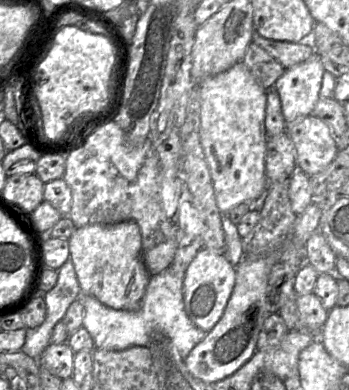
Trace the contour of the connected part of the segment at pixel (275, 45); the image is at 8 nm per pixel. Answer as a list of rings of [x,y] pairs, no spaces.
[[[255,29],[252,35],[252,42],[263,48],[285,69],[306,61],[316,53],[310,40],[300,41],[298,43],[275,41],[260,36]]]

